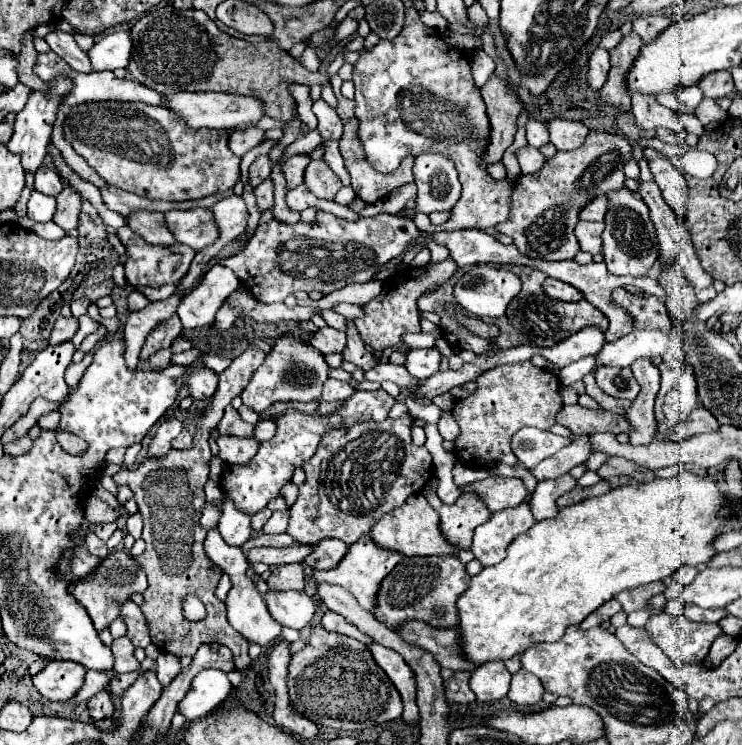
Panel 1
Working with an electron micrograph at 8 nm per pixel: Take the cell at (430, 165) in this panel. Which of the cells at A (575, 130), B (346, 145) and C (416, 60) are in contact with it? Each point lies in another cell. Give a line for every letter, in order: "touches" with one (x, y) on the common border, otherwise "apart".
A: apart
B: touches (412, 170)
C: touches (456, 169)

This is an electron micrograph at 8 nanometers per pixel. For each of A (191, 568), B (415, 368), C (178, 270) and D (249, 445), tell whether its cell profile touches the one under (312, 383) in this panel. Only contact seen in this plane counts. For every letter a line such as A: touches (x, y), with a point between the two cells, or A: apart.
A: touches (251, 375)
B: apart
C: apart
D: apart

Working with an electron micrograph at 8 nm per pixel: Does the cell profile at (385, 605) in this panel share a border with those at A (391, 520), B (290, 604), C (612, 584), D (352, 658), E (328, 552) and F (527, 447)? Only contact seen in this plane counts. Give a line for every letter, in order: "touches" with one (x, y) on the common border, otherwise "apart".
A: touches (429, 555)
B: apart
C: touches (456, 602)
D: apart
E: apart
F: apart

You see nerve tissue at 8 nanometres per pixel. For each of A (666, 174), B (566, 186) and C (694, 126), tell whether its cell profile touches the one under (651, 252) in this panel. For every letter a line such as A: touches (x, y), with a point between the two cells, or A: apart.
A: apart
B: touches (614, 190)
C: apart

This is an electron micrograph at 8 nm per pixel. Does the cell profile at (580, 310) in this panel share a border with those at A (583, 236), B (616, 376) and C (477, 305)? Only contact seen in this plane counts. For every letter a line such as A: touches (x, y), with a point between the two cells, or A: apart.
A: apart
B: apart
C: touches (515, 295)

